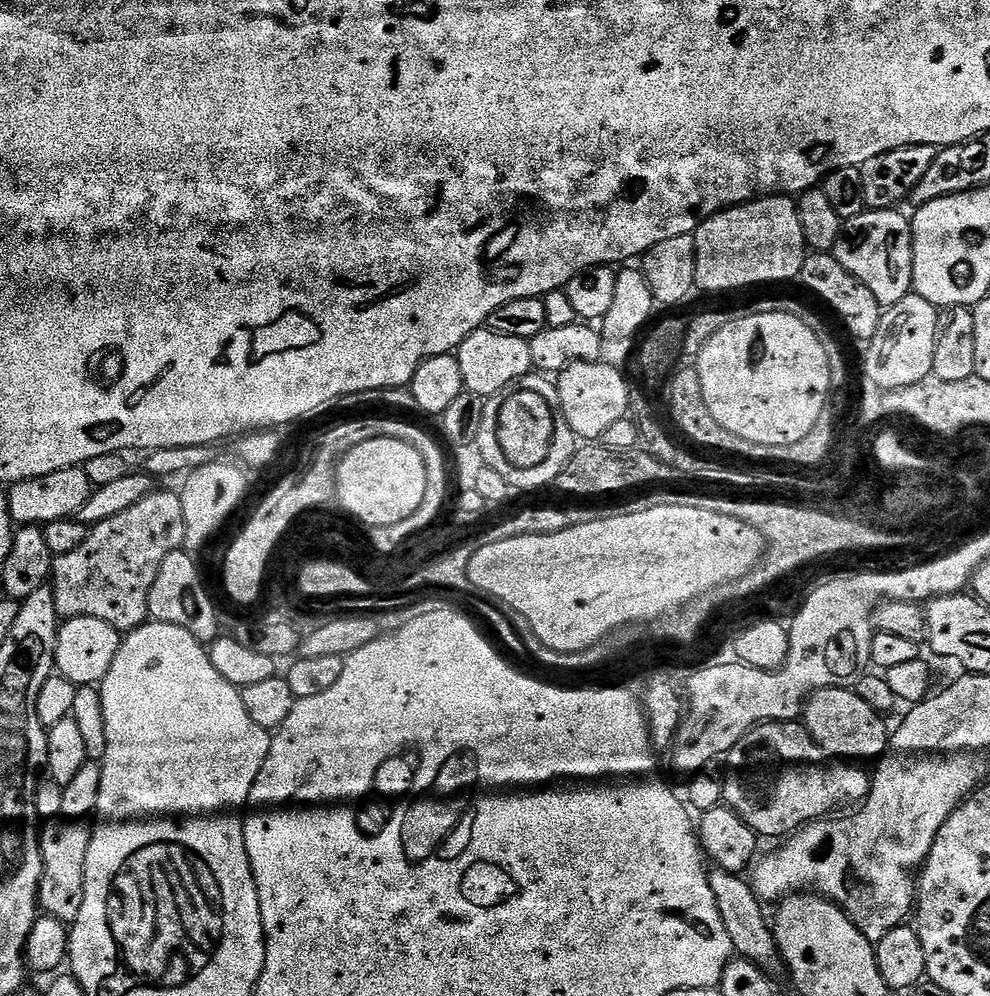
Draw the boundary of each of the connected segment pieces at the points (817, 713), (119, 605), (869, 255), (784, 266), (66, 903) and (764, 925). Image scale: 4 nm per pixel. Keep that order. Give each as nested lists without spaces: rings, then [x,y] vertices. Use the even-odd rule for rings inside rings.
[[[848,686],[823,688],[807,697],[802,720],[808,735],[832,758],[843,758],[848,762],[864,762],[884,755],[890,746],[890,728],[884,725],[879,711],[869,701],[860,697],[859,691]]]
[[[153,490],[146,498],[134,502],[130,510],[122,510],[122,514],[106,518],[106,522],[91,525],[88,537],[78,550],[53,559],[50,587],[57,617],[102,618],[102,622],[114,626],[121,634],[140,627],[149,619],[150,586],[154,586],[166,554],[184,548],[185,534],[186,518],[176,490]]]
[[[877,208],[865,210],[843,225],[840,237],[834,249],[834,255],[882,306],[902,302],[913,291],[912,271],[914,254],[912,253],[912,225],[909,217],[900,210]]]
[[[777,194],[750,200],[746,204],[737,204],[735,208],[726,208],[722,212],[717,212],[714,216],[709,216],[707,220],[701,222],[696,229],[696,288],[704,292],[732,292],[735,288],[748,288],[751,284],[776,284],[779,280],[795,281],[800,275],[804,265],[806,255],[806,245],[804,243],[804,231],[800,221],[800,210],[797,201],[788,194]]]
[[[61,819],[48,822],[40,833],[42,854],[42,878],[38,904],[47,915],[71,925],[82,911],[82,898],[86,886],[86,850],[90,850],[92,828],[79,820]],[[61,823],[61,824],[60,824]]]
[[[713,867],[708,872],[710,890],[714,890],[714,902],[718,902],[718,910],[722,914],[726,934],[730,934],[730,942],[737,957],[754,962],[773,978],[779,977],[779,972],[783,973],[786,965],[783,956],[780,955],[777,933],[769,917],[768,920],[764,917],[765,905],[752,889],[751,883],[747,879],[740,879],[744,878],[735,872],[727,872],[717,867]]]

